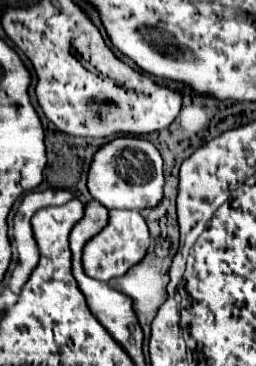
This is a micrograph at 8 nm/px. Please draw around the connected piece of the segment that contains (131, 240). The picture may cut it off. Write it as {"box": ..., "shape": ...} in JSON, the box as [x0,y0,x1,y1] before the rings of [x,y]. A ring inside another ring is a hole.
{"box":[83,210,149,282],"shape":[[[111,210],[109,224],[89,240],[83,248],[83,270],[87,276],[95,280],[109,282],[115,276],[123,276],[139,264],[149,248],[149,226],[145,218],[139,214],[139,210]]]}

